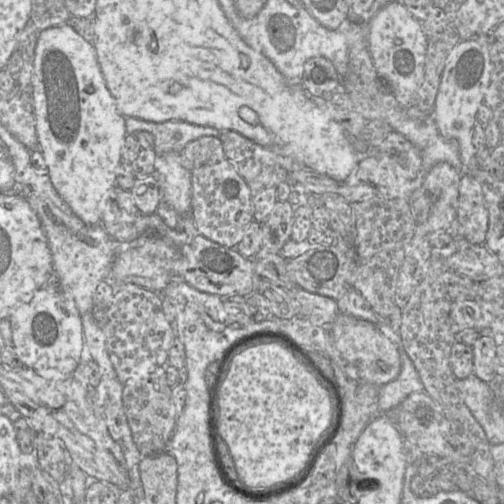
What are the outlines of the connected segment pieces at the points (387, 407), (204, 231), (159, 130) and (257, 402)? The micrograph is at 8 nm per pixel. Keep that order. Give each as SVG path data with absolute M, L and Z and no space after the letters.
M401 337L397 348L401 357L401 370L396 379L380 387L379 413L392 411L411 393L424 390L419 374L403 348Z
M227 159L195 168L191 175L190 216L198 234L222 246L236 248L243 239L247 227L254 221L254 207L247 183Z
M126 118L127 134L135 135L139 131L146 131L154 136L154 152L161 155L168 152L181 153L192 141L202 137L217 137L221 132L208 126L199 126L183 121L168 121L153 123L138 118Z
M267 342L250 346L236 354L218 393L218 442L225 467L235 469L240 480L249 488L261 489L295 477L305 466L322 434L329 428L336 412L333 394L316 378L308 366L287 345Z

